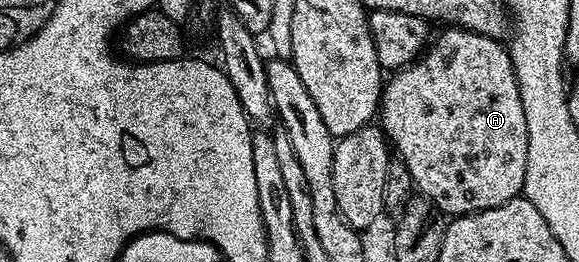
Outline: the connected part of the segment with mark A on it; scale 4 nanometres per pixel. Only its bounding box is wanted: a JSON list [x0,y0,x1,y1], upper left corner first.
[379,35,527,217]

